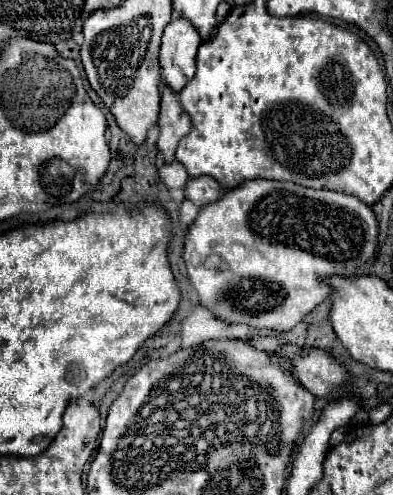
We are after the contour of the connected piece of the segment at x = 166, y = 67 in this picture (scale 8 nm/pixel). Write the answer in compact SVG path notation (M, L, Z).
M174 19L166 27L160 45L160 81L166 83L174 93L180 93L184 83L192 79L196 71L194 57L200 43L200 35L186 19Z

